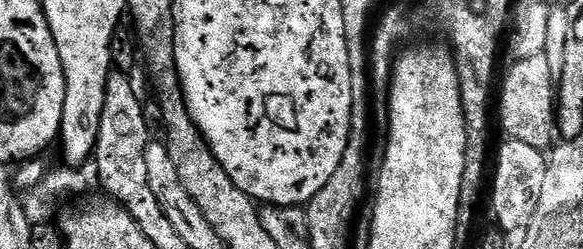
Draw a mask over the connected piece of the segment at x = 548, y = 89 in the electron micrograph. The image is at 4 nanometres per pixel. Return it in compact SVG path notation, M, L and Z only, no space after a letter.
M544 54L516 59L508 76L498 87L498 111L500 107L500 127L507 138L534 145L534 149L547 152L557 138L556 91L554 72Z

